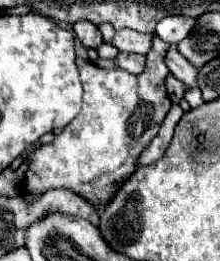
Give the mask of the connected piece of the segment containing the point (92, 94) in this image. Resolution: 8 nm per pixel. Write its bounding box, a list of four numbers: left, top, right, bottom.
[24,37,172,211]

